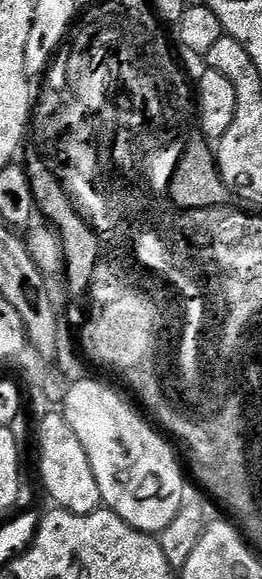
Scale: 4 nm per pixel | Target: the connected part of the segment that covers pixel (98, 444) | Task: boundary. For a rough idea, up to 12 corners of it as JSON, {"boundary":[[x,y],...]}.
{"boundary":[[93,379],[63,414],[102,504],[136,531],[167,529],[181,467],[127,400]]}

